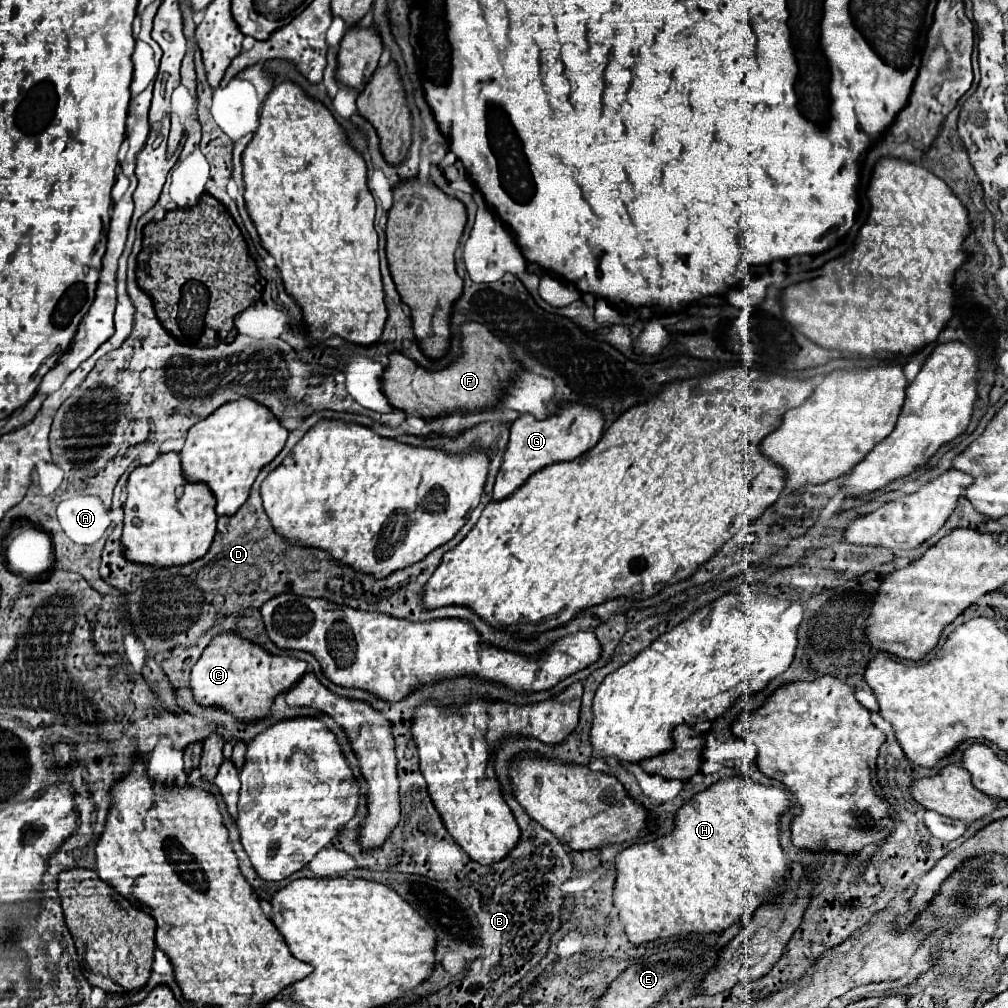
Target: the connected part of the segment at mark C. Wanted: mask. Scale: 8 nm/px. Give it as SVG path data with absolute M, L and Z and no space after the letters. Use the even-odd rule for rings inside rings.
M222 631L212 637L190 673L190 687L200 705L218 705L240 721L270 715L270 705L280 691L290 689L306 673L306 661L272 655L264 647L244 639L238 631Z

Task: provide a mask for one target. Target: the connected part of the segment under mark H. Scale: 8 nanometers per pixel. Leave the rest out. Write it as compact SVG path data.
M722 777L696 793L674 815L674 829L648 843L636 843L616 855L614 907L628 939L638 945L656 937L714 933L734 921L750 917L774 891L788 871L778 843L778 819L790 807L786 791L774 785L752 783L744 777Z

